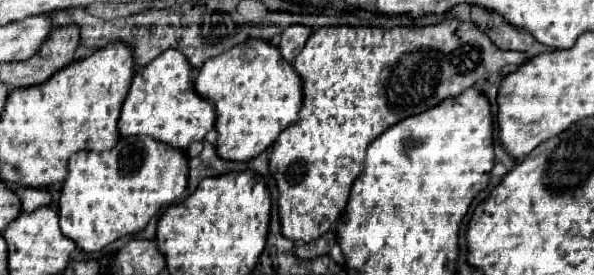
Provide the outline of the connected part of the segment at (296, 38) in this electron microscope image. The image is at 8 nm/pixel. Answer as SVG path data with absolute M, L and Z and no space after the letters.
M291 24L283 30L279 48L281 48L281 54L287 62L295 60L295 56L303 50L303 46L305 46L307 38L311 36L311 32L313 32L313 28L305 26L305 24Z

